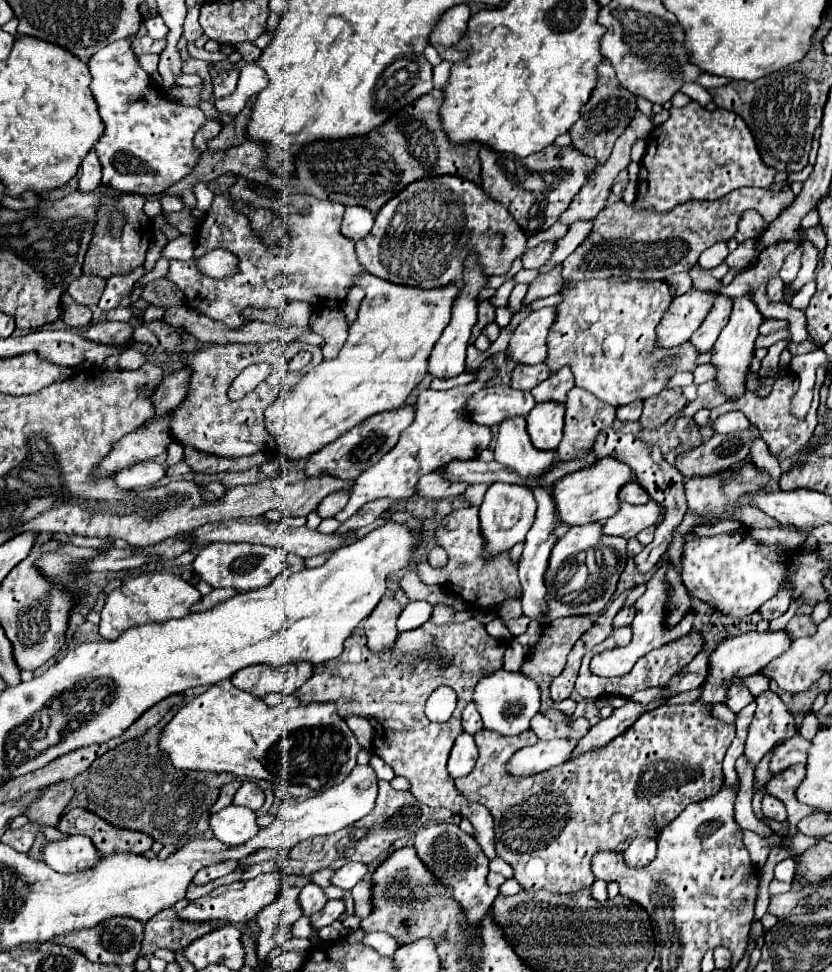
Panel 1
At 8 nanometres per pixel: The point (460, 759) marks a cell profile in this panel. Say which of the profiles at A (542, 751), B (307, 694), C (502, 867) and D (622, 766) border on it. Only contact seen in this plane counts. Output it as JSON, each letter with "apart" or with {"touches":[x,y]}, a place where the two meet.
{"A":"apart","B":{"touches":[448,758]},"C":"apart","D":{"touches":[476,760]}}

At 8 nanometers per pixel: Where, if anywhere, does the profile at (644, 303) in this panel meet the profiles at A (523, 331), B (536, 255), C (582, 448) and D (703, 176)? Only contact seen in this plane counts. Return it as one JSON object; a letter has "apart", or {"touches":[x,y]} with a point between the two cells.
{"A":{"touches":[548,332]},"B":"apart","C":{"touches":[595,396]},"D":"apart"}

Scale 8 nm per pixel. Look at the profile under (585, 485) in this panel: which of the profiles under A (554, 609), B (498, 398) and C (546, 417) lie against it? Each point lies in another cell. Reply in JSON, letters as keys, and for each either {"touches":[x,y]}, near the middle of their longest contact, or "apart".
{"A":{"touches":[587,523]},"B":"apart","C":"apart"}

